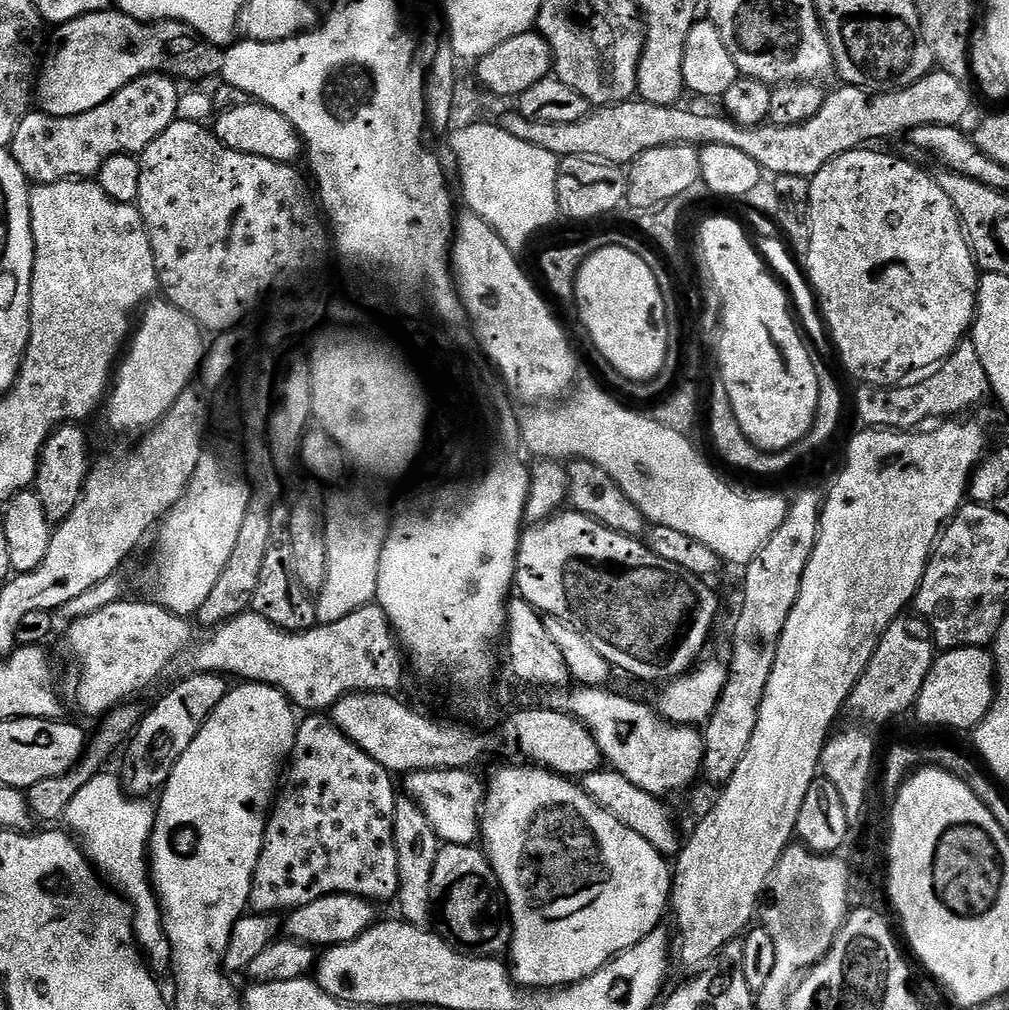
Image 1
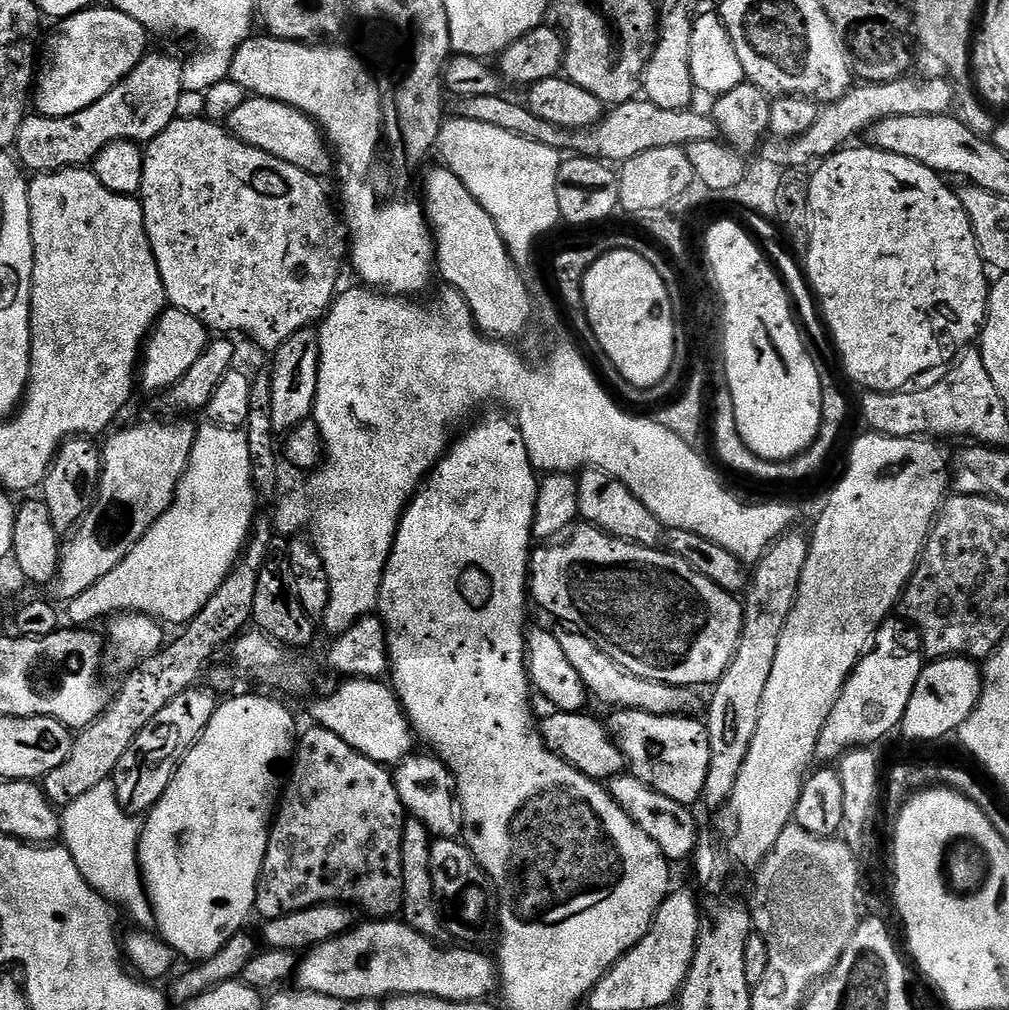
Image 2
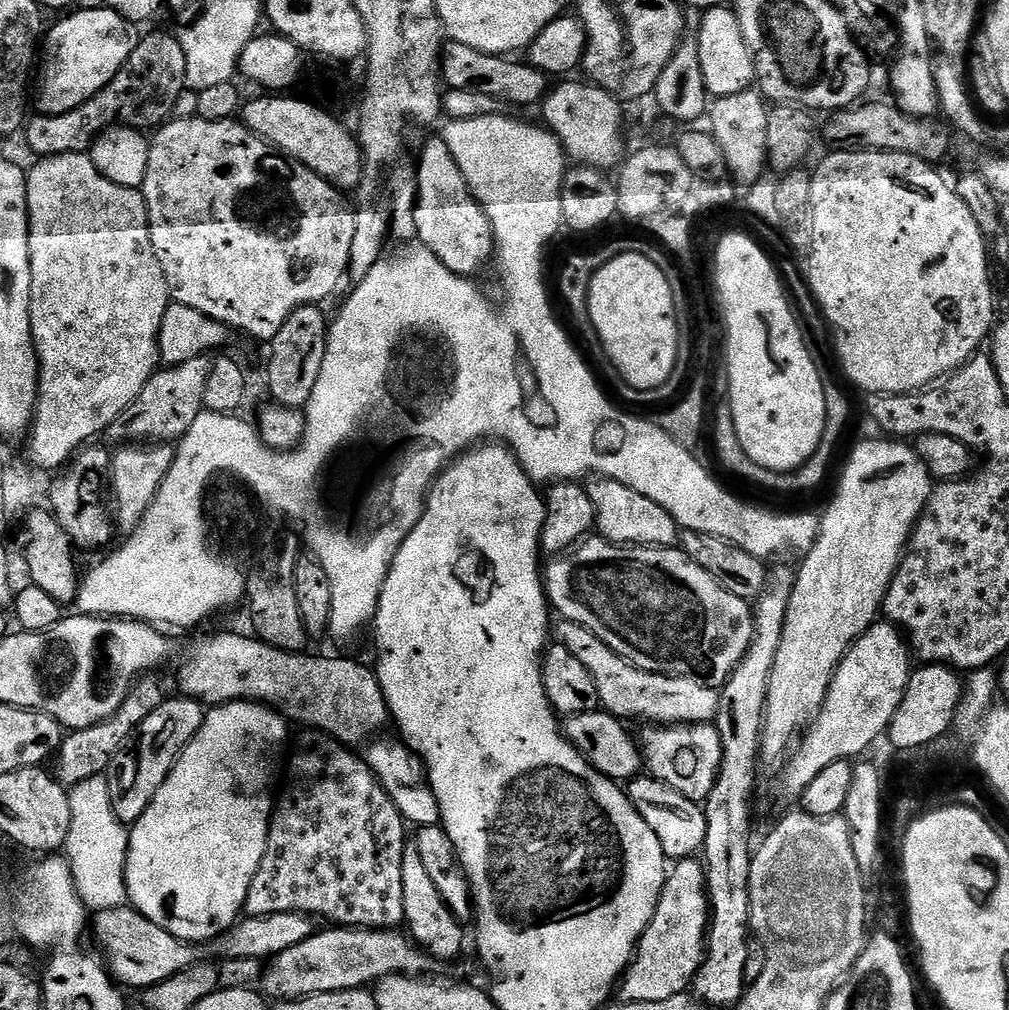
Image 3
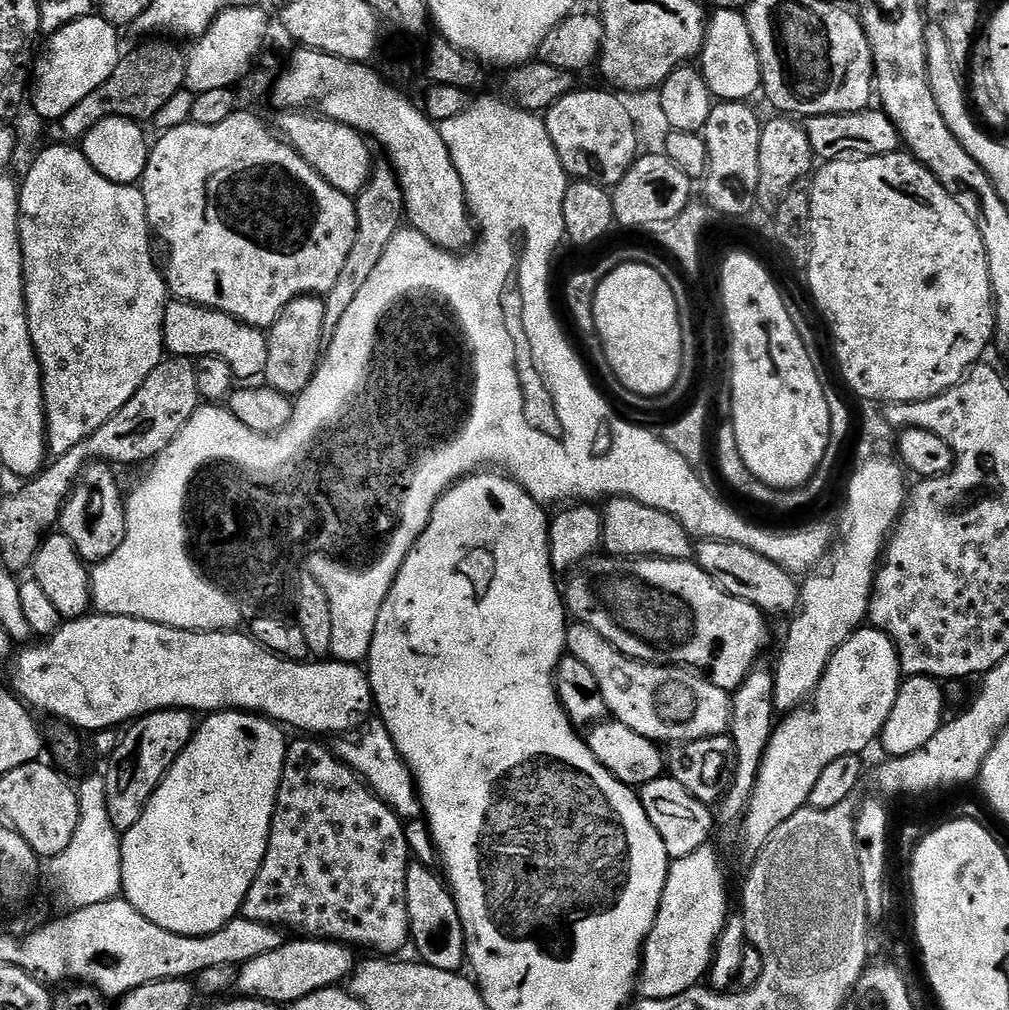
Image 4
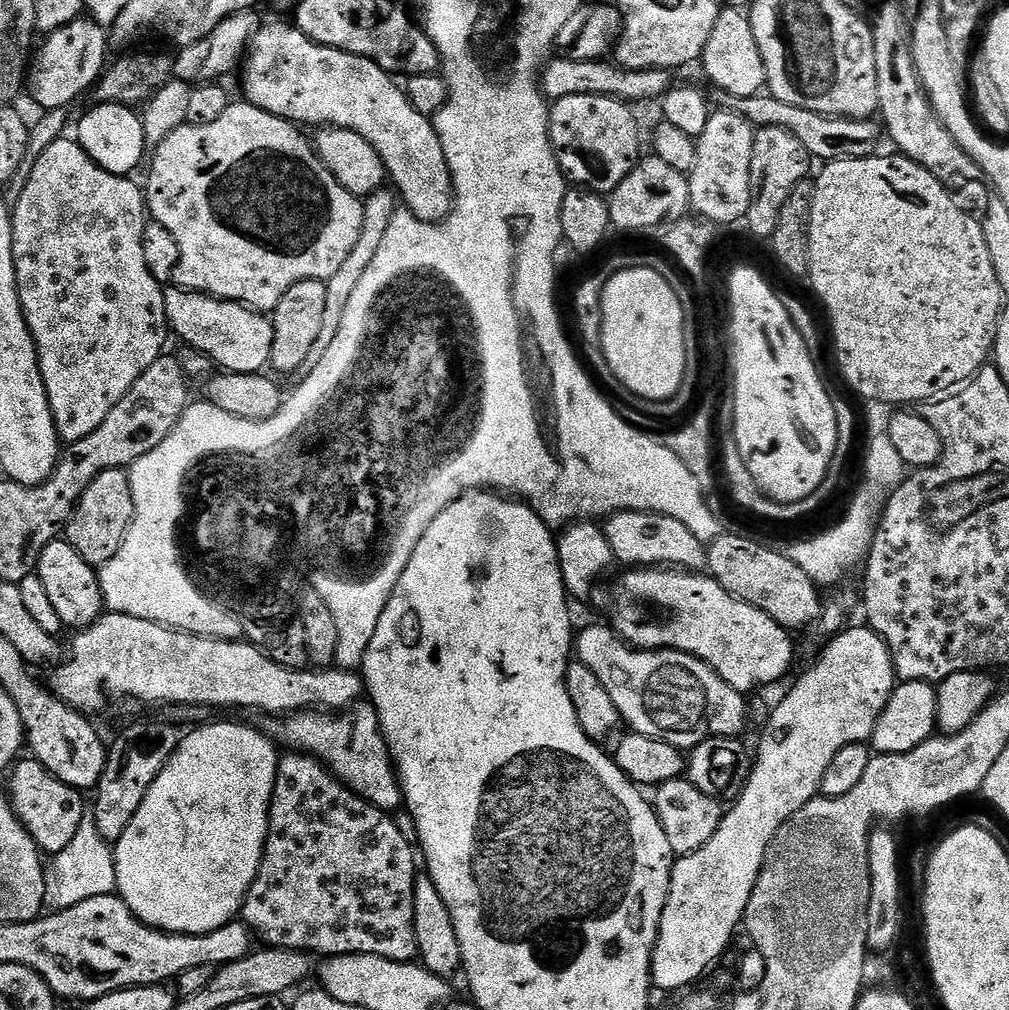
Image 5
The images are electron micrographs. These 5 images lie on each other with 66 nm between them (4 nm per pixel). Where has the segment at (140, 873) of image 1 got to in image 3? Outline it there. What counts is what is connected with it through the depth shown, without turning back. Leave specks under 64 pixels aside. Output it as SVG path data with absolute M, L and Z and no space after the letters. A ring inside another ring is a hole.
M107 775L95 776L81 784L71 785L68 797L70 834L62 852L72 871L78 894L85 906L96 912L125 907L129 903L128 883L124 877L129 829L114 814L114 806L110 806Z

